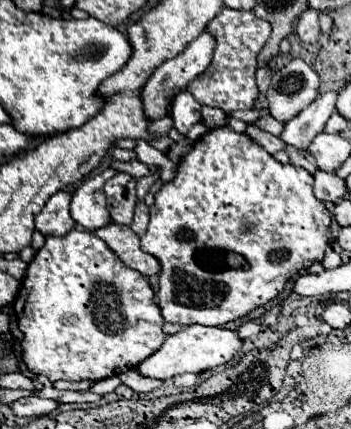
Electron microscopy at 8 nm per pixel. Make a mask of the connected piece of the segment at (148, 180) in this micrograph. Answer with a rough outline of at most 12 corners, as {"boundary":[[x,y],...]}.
{"boundary":[[161,169],[136,183],[136,195],[143,201],[151,185],[160,178]]}

